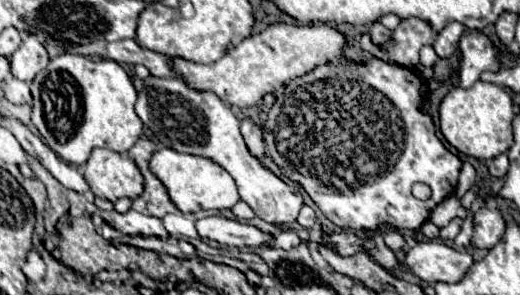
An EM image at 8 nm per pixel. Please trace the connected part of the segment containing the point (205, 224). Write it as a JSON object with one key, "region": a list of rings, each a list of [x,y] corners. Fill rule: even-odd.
{"region":[[[210,216],[196,222],[196,230],[200,238],[214,240],[224,246],[236,246],[236,248],[262,248],[262,246],[274,246],[274,236],[250,226],[240,224],[236,220],[228,220],[224,216]]]}

